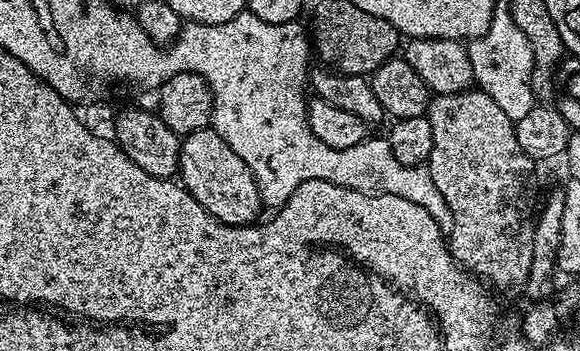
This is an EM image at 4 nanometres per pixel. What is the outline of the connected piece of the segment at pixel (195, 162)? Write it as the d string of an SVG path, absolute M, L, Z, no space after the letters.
M213 127L198 129L186 134L179 146L178 180L221 223L226 225L250 225L256 220L259 209L264 208L257 183L253 179L253 171L245 167L245 159L221 139L221 135Z

